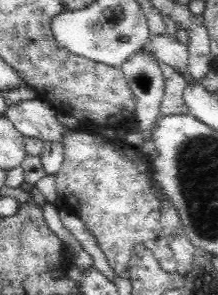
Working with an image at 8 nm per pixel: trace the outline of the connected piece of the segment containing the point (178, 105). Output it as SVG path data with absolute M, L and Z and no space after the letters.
M165 63L160 64L163 77L165 79L164 95L159 105L158 120L173 114L187 115L188 109L183 101L183 88L185 88L185 78L174 68Z

